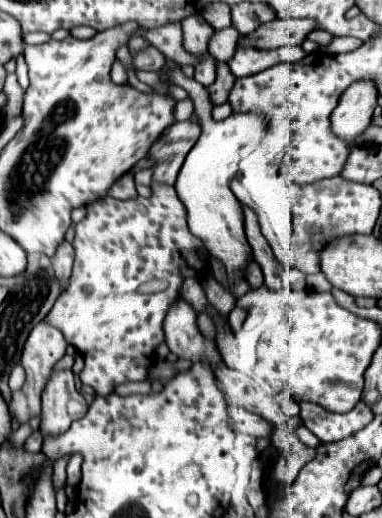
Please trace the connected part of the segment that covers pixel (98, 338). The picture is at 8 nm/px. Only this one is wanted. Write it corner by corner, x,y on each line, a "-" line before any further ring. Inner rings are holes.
153,183
149,199
135,197
117,201
113,197
103,197
87,205
87,217
75,227
73,247
75,265
69,285
57,297
45,321
57,327
65,335
65,341
83,355
85,369
79,375
81,383
91,385
97,395
109,395
119,383
143,381
147,377
147,371
153,365
151,359
155,347
165,339
163,322
167,309
179,295
185,275
193,273
197,279
205,277
207,263
193,253
193,249
203,247
203,243
187,229
185,207
181,205
175,189
-
179,261
187,261
189,269
181,269

